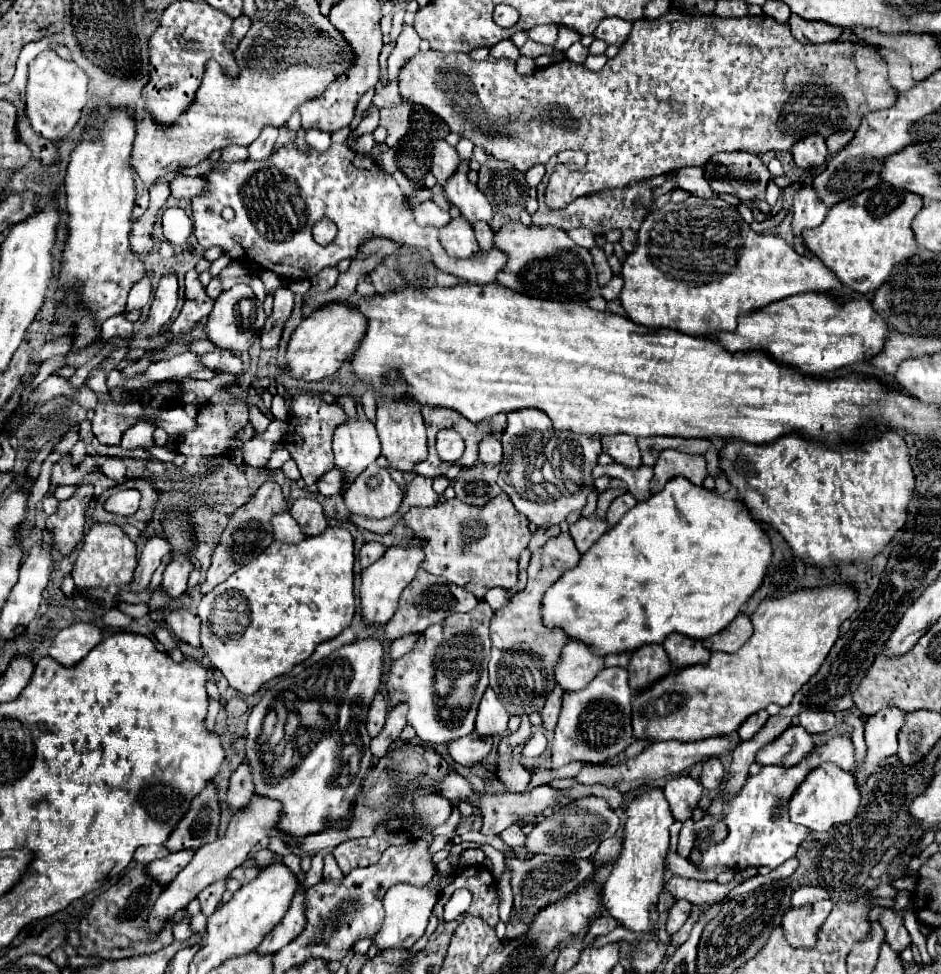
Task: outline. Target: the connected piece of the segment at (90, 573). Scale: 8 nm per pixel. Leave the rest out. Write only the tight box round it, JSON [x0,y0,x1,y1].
[71,523,137,589]

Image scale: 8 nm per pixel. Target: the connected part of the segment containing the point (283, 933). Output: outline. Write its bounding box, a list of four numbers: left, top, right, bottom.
[257,889,307,953]

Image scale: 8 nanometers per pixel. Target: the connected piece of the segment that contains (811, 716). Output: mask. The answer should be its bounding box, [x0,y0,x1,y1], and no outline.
[799,711,835,735]

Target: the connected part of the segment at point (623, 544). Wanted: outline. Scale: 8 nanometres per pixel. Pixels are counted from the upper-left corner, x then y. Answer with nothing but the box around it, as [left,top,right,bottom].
[543,477,773,655]

